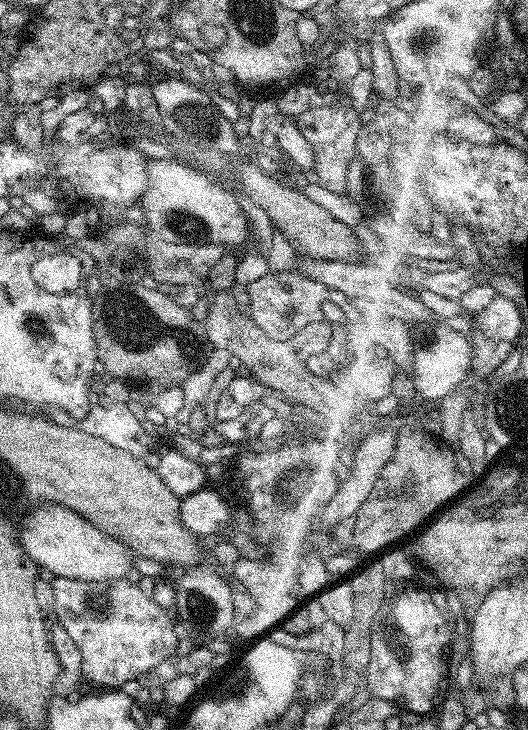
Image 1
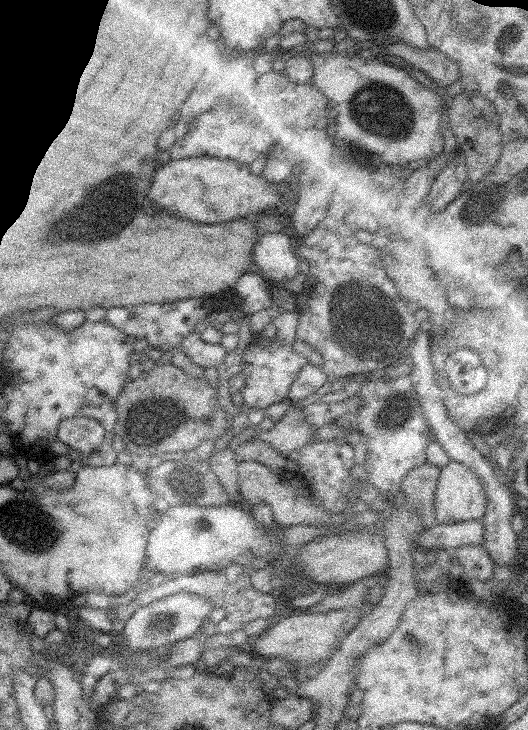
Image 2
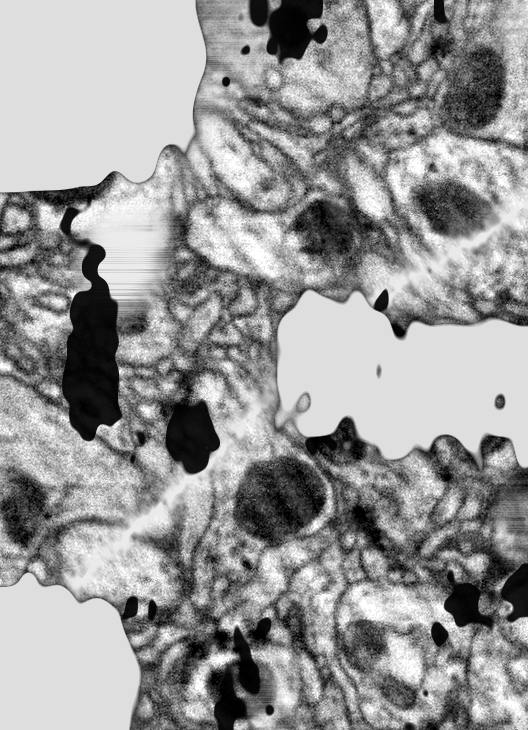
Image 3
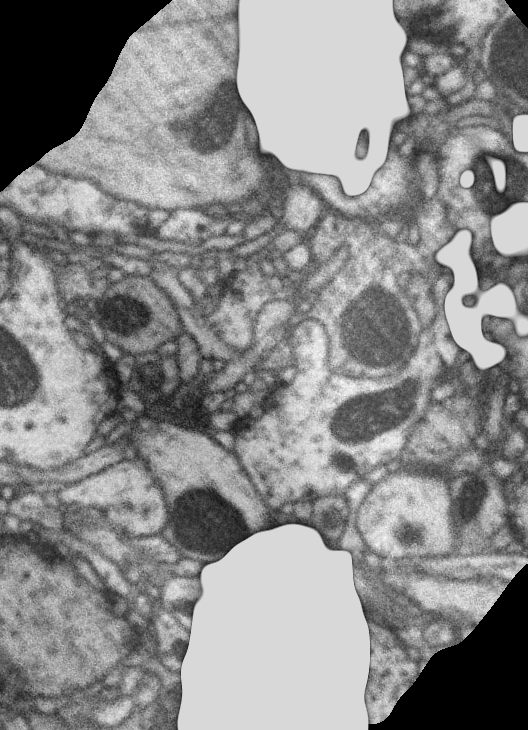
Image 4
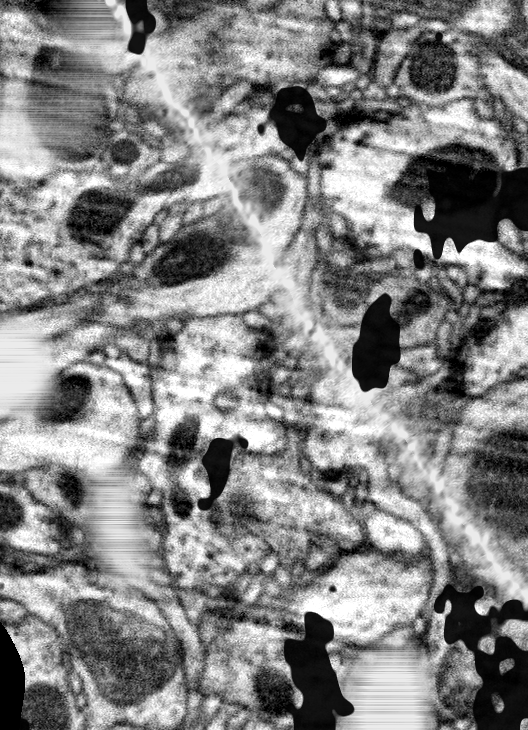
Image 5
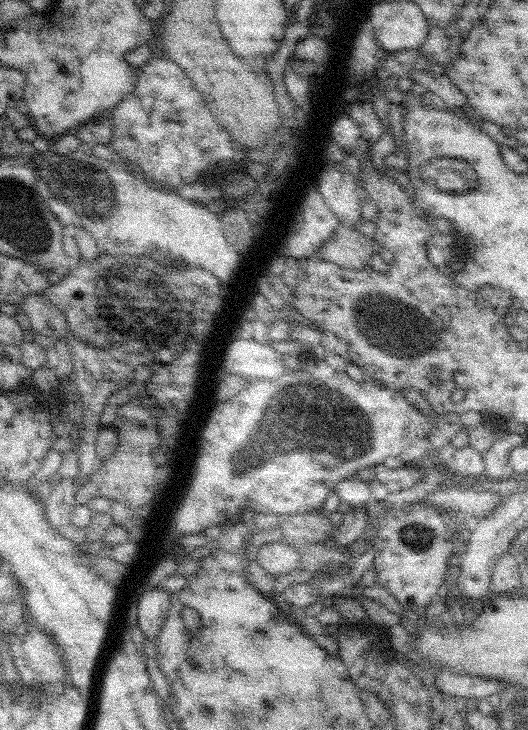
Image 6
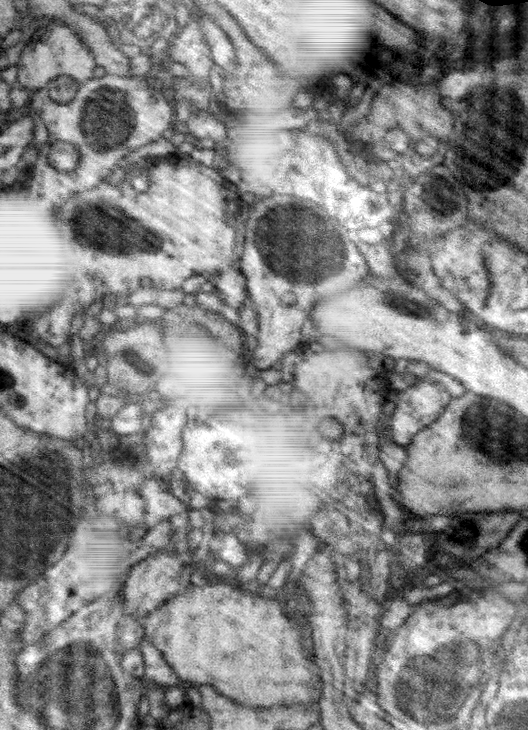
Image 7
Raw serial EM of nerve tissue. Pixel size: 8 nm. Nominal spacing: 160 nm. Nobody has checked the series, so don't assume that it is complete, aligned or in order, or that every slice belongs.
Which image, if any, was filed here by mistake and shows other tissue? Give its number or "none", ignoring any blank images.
6

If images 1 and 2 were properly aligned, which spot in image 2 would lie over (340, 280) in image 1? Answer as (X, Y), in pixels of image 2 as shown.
(341, 528)

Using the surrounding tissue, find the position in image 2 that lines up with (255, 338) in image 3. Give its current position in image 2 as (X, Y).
(277, 446)

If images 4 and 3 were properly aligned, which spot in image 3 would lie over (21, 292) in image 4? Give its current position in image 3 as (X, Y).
(35, 244)

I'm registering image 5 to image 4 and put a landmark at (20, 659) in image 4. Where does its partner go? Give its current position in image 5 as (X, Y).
(213, 2)

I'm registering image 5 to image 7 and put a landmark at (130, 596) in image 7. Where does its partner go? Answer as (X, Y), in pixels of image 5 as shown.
(428, 566)

